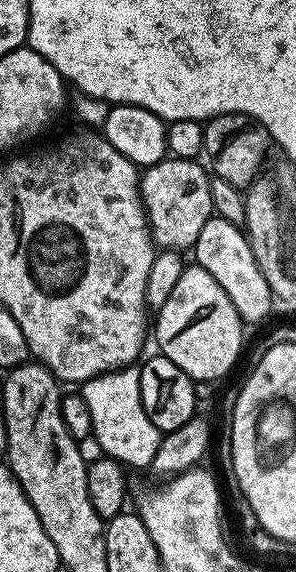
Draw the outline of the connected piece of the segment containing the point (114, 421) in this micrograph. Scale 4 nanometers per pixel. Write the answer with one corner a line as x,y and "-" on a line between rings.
127,367
115,369
113,373
102,373
90,381
81,382
80,392
84,403
88,403
88,411
92,414
92,437
98,440
98,445
103,454
107,457
114,457
116,460
125,463
131,470
145,470
152,463
156,451
160,447
163,434
148,419
148,411
144,411
144,403
140,399
140,372
137,368

